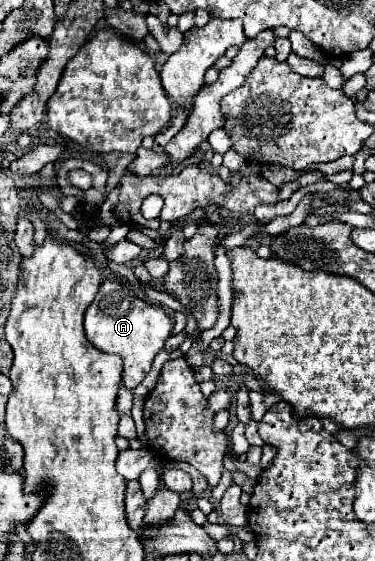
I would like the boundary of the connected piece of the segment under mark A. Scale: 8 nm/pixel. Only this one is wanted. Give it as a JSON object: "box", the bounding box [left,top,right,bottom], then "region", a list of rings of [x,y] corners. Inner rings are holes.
{"box":[84,280,172,390],"region":[[[106,280],[84,314],[84,332],[94,348],[122,356],[122,384],[134,390],[150,372],[154,356],[164,348],[164,342],[172,332],[172,318],[164,308],[140,300],[122,280]]]}

